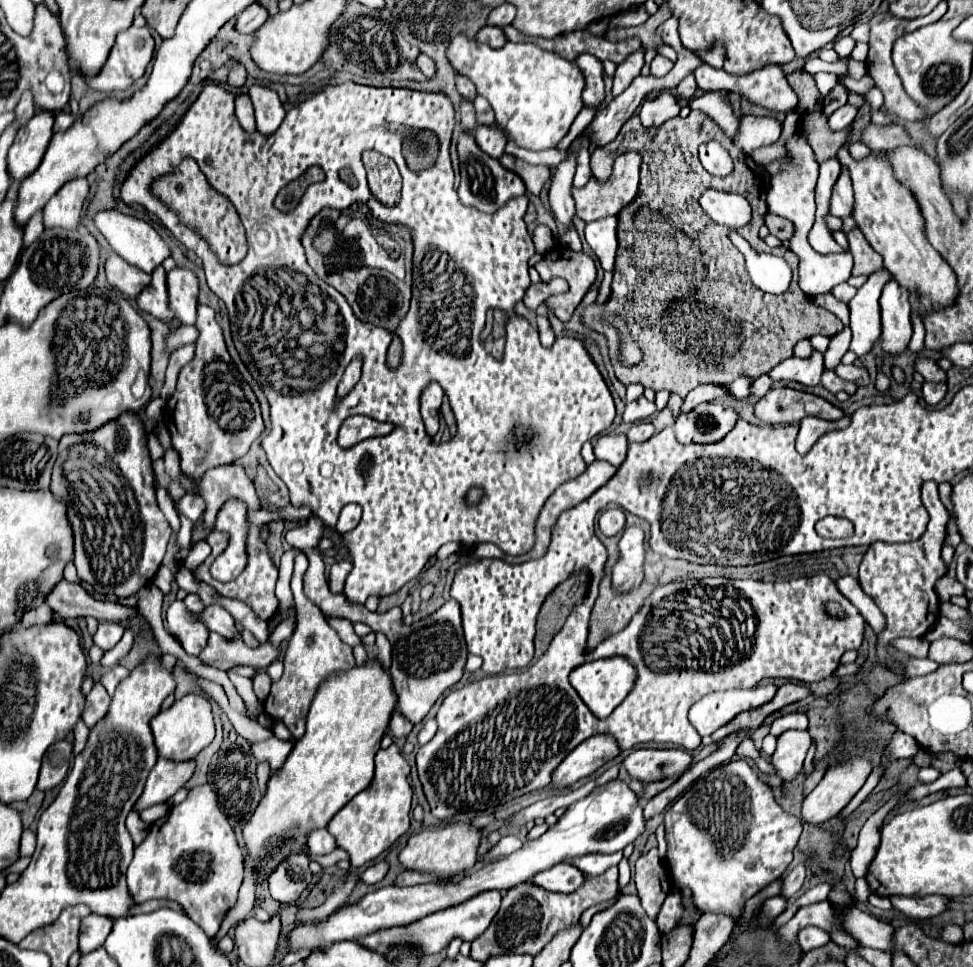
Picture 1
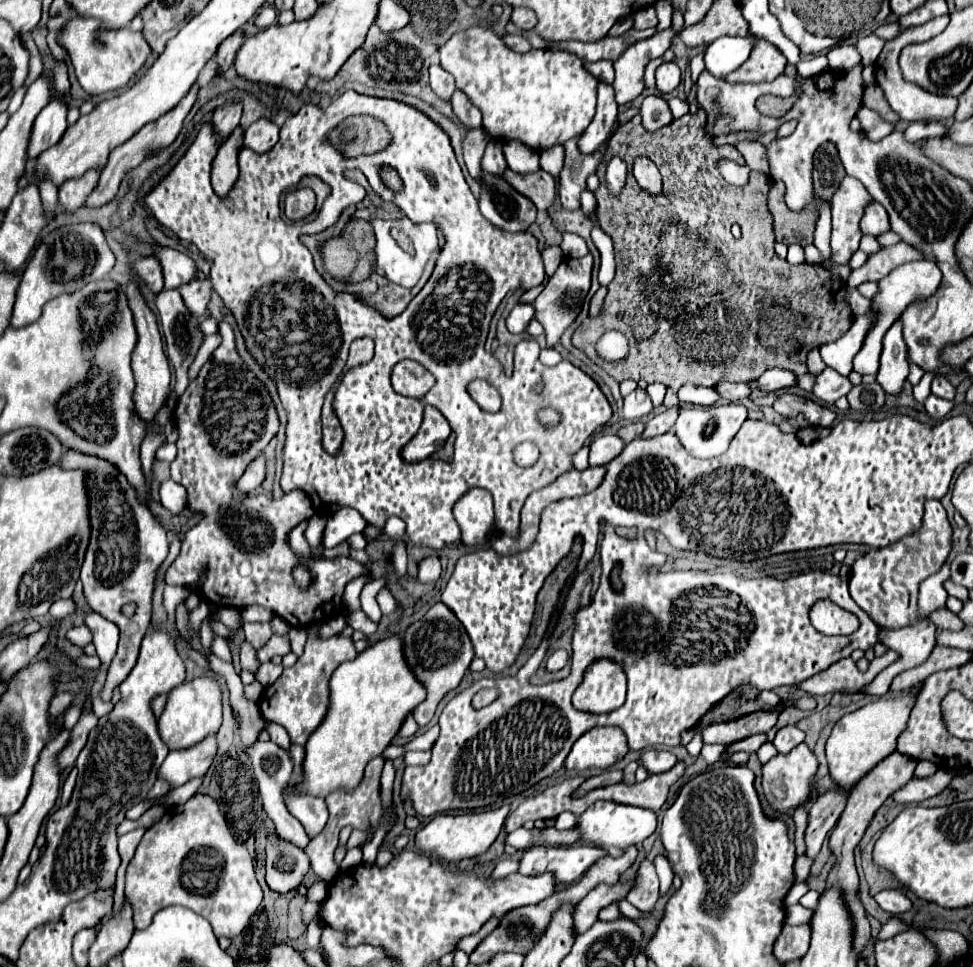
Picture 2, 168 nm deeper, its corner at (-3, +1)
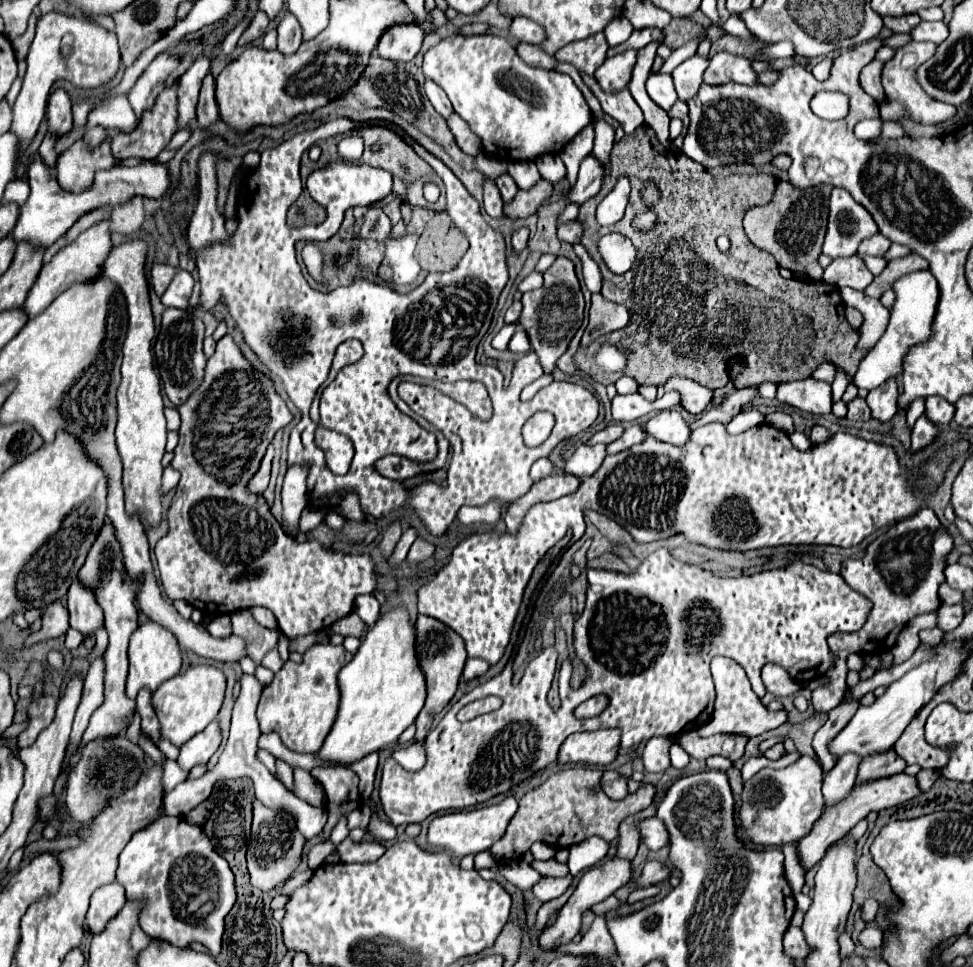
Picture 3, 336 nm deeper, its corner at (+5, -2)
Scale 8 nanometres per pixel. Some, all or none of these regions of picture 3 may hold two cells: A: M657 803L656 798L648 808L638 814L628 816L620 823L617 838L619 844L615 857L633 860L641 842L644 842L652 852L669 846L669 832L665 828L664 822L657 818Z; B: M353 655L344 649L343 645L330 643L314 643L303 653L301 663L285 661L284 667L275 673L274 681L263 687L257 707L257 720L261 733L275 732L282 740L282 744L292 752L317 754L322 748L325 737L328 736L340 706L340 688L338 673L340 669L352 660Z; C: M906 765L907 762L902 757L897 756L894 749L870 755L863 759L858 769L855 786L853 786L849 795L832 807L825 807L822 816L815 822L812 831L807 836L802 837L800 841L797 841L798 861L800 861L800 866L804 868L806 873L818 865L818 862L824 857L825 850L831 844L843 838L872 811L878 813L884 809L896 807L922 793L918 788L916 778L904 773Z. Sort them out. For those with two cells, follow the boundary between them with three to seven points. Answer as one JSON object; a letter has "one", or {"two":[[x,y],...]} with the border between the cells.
{"A":{"two":[[656,817],[647,818],[638,826],[641,841]]},"B":"one","C":{"two":[[903,773],[900,772],[878,779],[871,779],[867,782],[855,783]]}}

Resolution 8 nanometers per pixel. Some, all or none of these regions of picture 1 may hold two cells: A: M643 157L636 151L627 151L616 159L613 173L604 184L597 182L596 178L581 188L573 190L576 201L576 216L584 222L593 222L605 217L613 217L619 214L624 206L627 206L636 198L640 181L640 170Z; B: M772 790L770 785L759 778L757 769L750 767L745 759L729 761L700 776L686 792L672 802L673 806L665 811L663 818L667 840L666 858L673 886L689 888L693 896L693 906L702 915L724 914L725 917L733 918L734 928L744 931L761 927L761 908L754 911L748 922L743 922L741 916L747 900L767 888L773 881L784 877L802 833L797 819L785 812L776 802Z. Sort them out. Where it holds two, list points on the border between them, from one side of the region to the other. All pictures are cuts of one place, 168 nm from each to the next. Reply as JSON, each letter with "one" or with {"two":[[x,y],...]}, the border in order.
{"A":"one","B":"one"}

